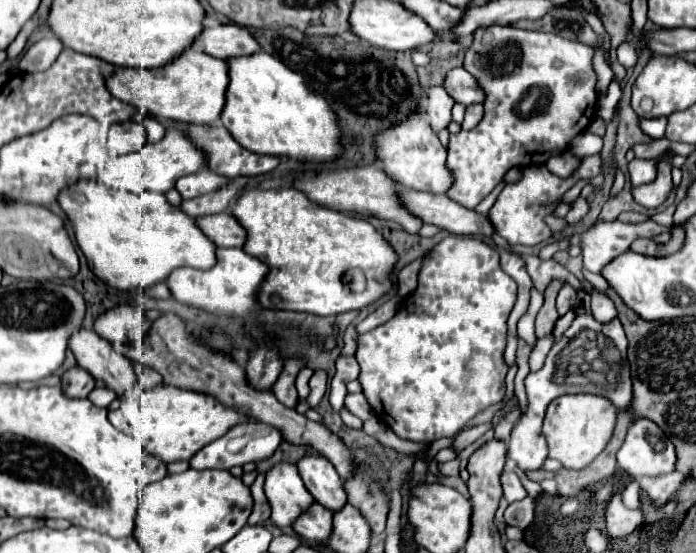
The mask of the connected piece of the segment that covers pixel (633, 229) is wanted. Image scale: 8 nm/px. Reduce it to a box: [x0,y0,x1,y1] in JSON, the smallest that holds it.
[575,219,675,273]

